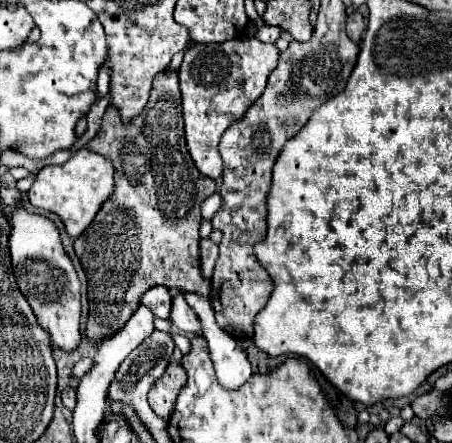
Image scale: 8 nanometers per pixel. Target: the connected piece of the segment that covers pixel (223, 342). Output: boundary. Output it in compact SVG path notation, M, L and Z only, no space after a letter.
M182 291L182 295L202 321L202 335L208 343L218 383L226 389L242 387L253 374L248 355L232 337L220 337L220 327L214 321L214 311L208 297L188 291Z

